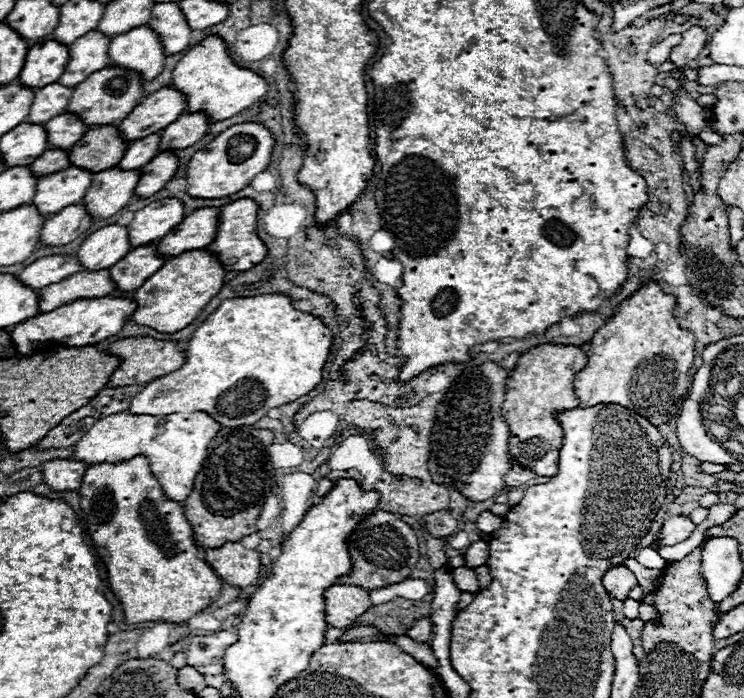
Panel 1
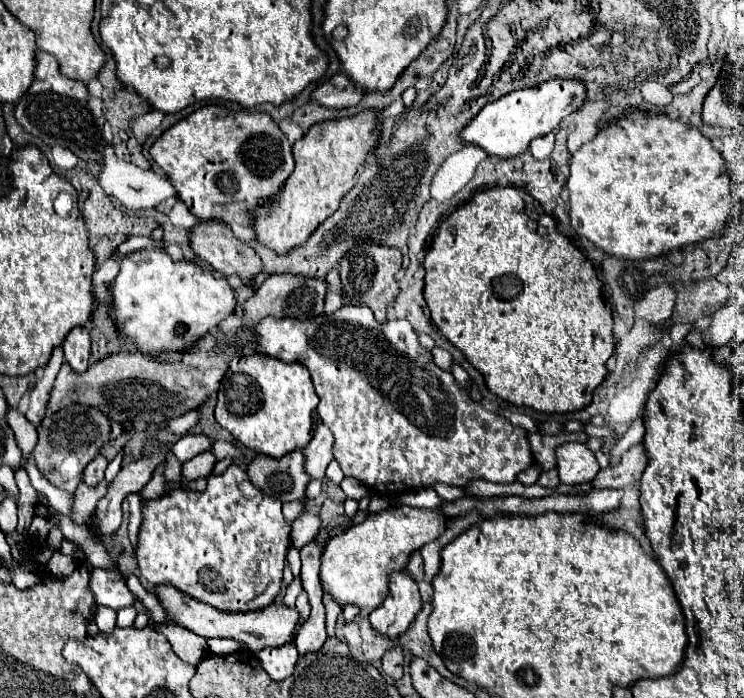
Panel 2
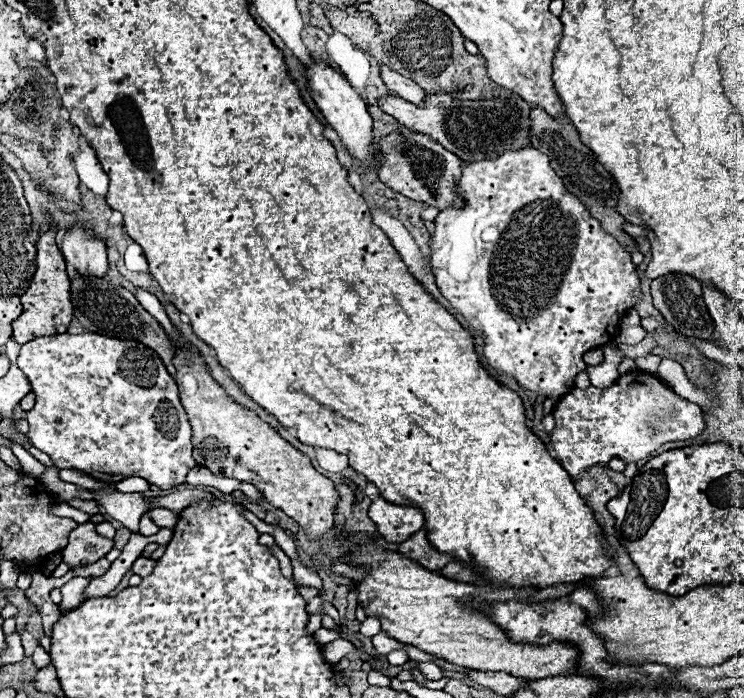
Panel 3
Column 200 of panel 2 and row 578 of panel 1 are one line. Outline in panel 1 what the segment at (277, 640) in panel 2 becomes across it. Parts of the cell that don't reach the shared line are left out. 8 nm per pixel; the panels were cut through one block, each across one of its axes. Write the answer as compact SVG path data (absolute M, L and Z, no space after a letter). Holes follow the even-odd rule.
M614 566L614 568L610 568L604 574L602 580L604 580L602 584L604 584L606 592L610 592L612 598L622 600L622 602L628 598L628 592L638 584L636 578L634 578L634 574L626 566Z

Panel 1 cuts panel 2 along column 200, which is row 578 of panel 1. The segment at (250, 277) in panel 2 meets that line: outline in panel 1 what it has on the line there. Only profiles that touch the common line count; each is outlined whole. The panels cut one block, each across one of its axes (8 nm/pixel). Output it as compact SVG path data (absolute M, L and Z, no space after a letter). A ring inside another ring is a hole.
M230 542L208 550L206 562L230 586L246 588L260 580L260 554L244 548L240 542Z

